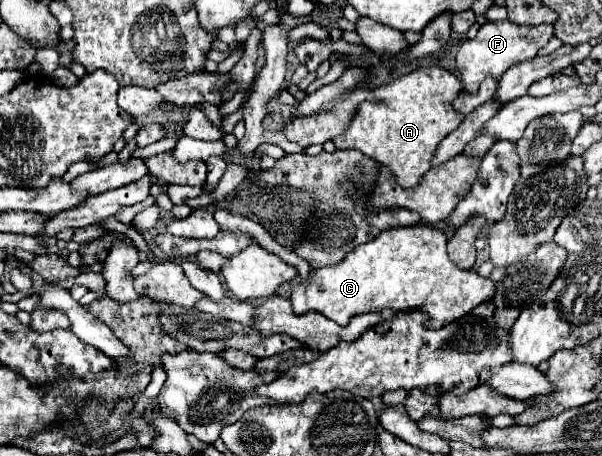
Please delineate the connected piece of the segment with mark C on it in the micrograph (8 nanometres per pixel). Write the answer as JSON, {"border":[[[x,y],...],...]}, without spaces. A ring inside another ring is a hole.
{"border":[[[399,226],[383,230],[375,240],[355,248],[337,266],[321,268],[313,274],[309,286],[293,288],[291,304],[297,314],[317,310],[329,320],[345,326],[353,316],[393,308],[399,312],[421,310],[429,314],[429,328],[441,328],[451,320],[471,314],[475,306],[489,300],[495,284],[477,274],[477,270],[461,270],[447,256],[445,232],[431,226]]]}

